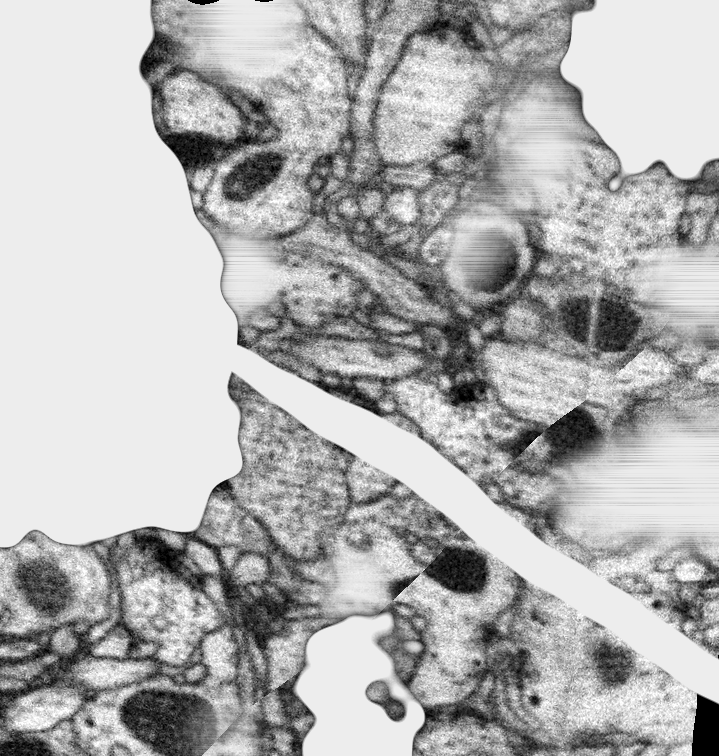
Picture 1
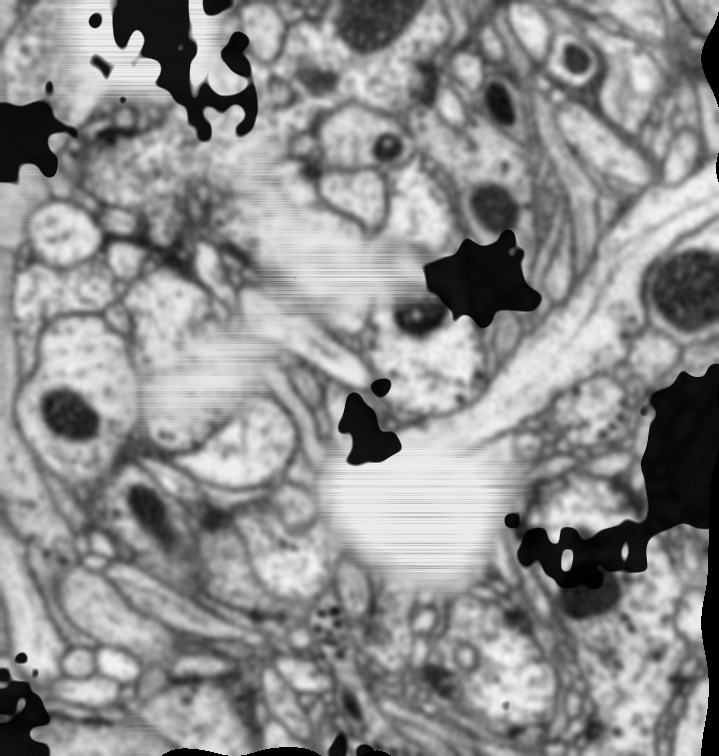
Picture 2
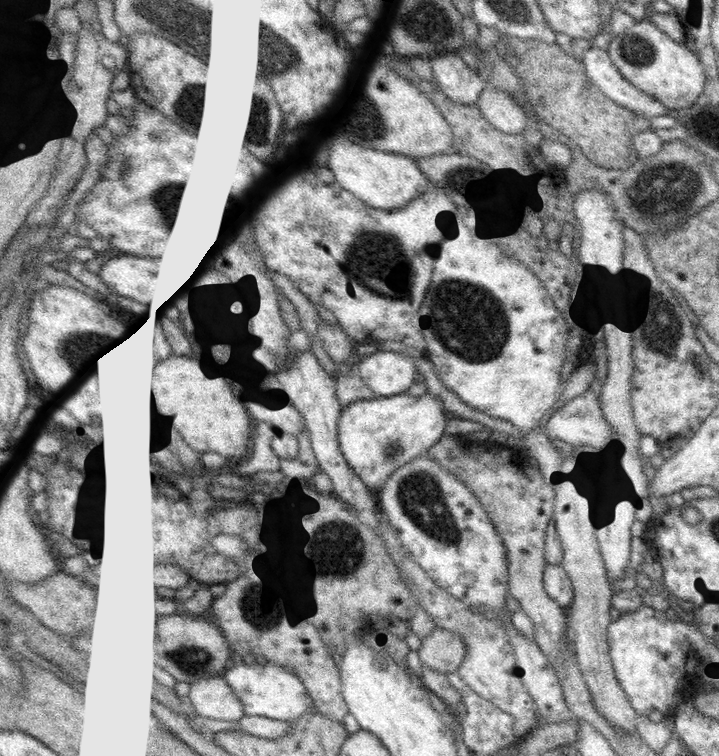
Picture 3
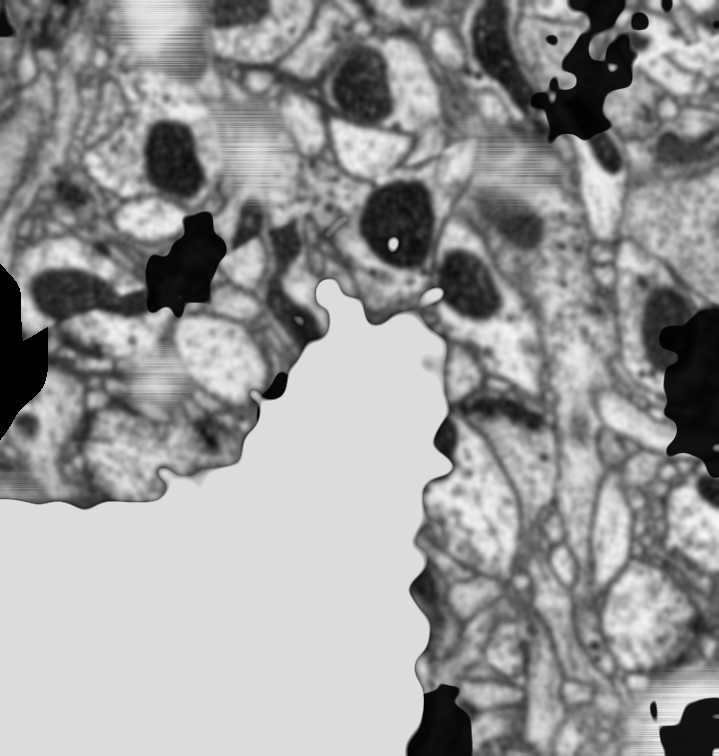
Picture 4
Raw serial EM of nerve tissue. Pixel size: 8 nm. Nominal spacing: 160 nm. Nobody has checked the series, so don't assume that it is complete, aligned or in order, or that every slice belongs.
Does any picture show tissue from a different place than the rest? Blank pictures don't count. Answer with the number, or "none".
1

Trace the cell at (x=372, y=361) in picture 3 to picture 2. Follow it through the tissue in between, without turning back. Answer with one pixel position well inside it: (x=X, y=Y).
(x=346, y=314)

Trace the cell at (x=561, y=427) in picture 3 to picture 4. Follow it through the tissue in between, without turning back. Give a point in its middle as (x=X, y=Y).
(x=617, y=414)

